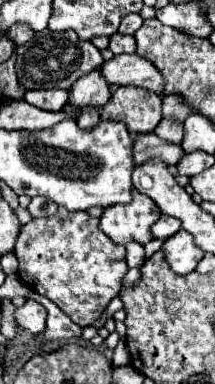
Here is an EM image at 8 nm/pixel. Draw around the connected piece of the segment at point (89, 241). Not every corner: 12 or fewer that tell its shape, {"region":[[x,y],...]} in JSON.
{"region":[[58,209],[16,241],[18,275],[76,325],[120,293],[124,245]]}

